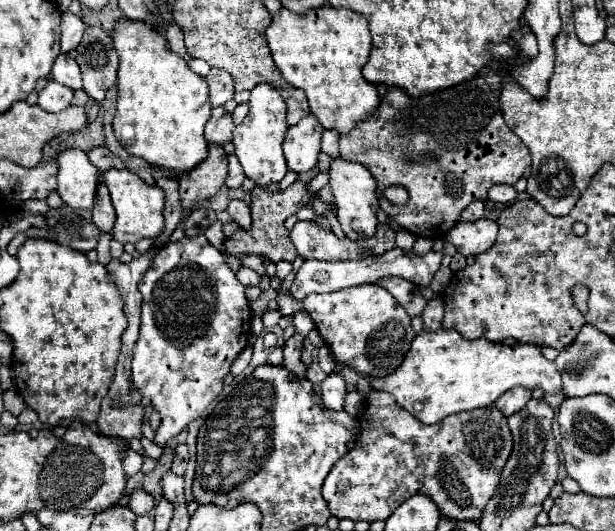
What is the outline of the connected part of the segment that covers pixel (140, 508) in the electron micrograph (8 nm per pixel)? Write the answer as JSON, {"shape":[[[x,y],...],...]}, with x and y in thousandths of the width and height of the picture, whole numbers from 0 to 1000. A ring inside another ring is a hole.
{"shape":[[[220,921],[220,925],[210,928],[210,955],[213,955],[216,966],[223,966],[223,970],[246,966],[249,951],[252,951],[252,936],[242,932],[239,925],[233,925],[233,921]]]}

